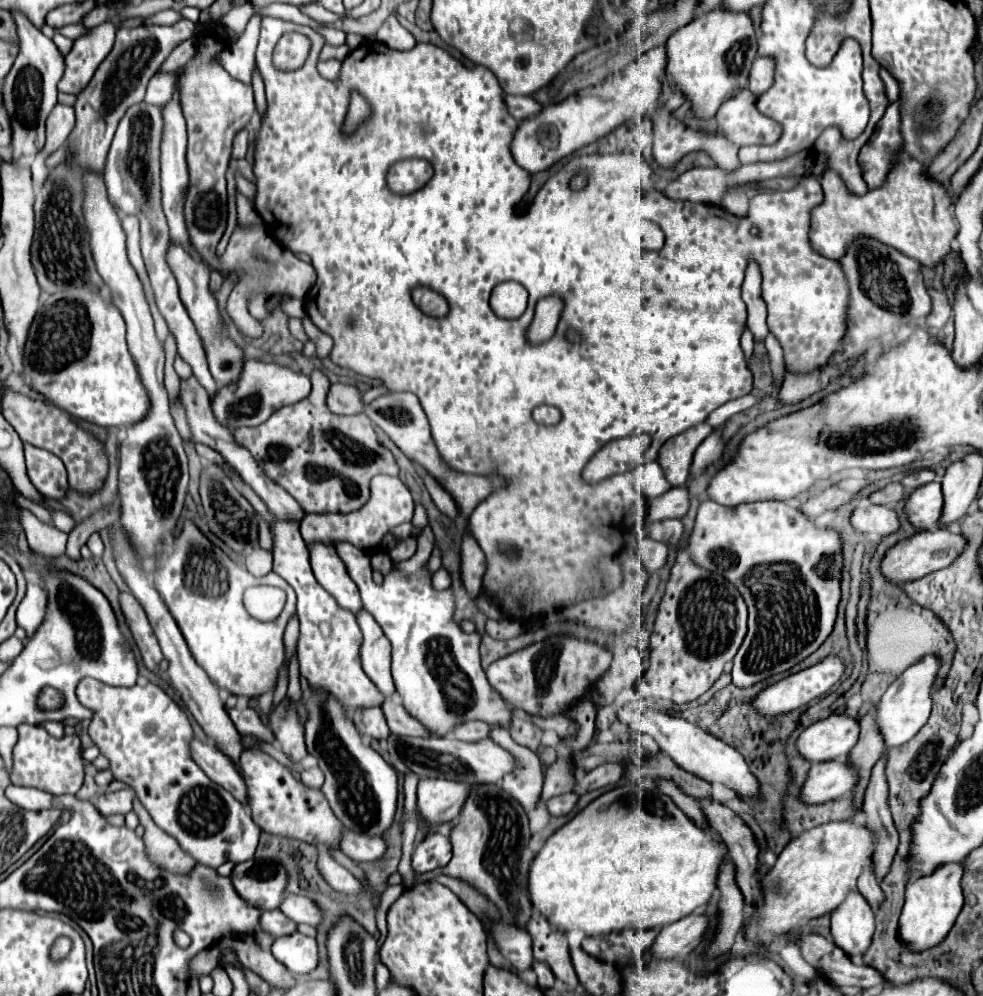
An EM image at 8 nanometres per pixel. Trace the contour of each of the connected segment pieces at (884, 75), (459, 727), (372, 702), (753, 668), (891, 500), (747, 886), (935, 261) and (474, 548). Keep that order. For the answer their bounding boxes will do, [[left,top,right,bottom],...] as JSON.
[[880,68,898,102],[452,720,490,742],[272,516,384,710],[688,500,840,688],[868,482,906,506],[704,802,760,904],[810,160,958,268],[462,532,486,596]]

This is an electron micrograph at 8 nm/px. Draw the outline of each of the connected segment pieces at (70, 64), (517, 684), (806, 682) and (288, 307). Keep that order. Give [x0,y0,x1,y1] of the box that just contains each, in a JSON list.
[[58,22,116,94],[486,634,612,716],[754,656,844,716],[276,300,304,318]]

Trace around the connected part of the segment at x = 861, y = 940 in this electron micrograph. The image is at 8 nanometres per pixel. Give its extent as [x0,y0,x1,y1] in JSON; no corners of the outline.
[830,890,874,958]

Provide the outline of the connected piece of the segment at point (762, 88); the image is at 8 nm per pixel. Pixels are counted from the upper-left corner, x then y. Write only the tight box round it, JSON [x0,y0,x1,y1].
[748,58,774,98]

